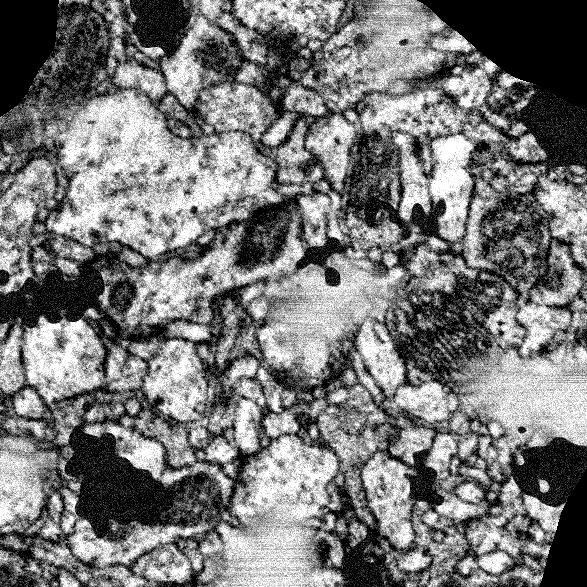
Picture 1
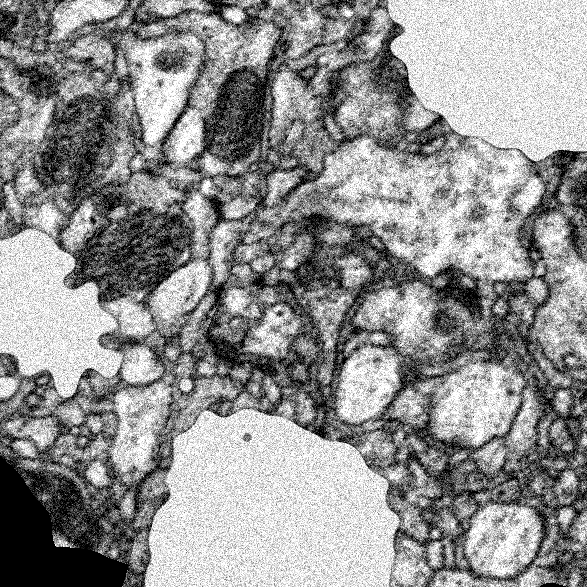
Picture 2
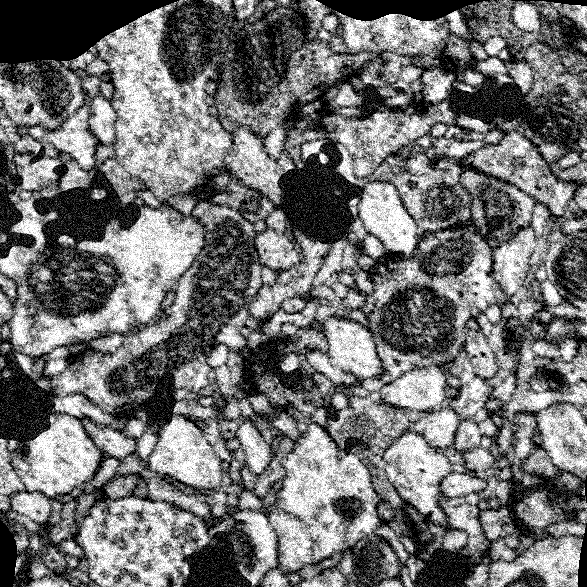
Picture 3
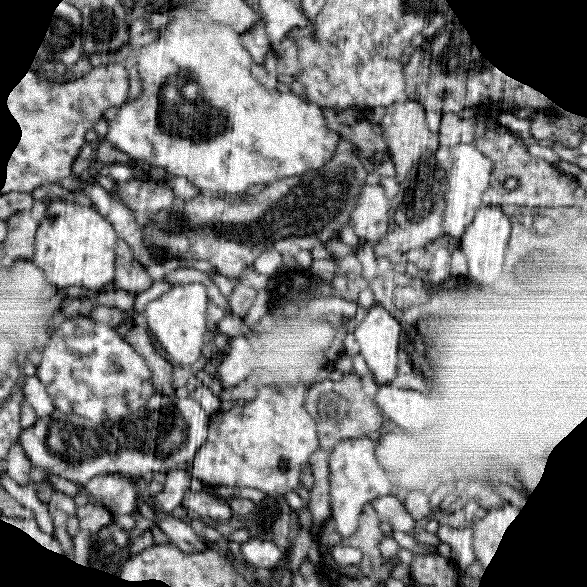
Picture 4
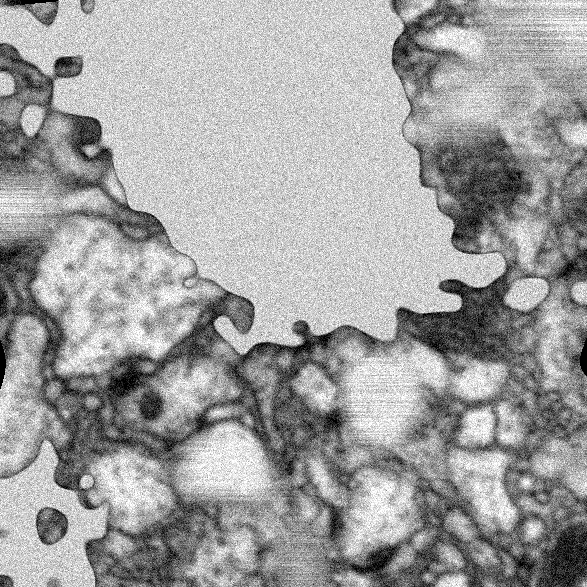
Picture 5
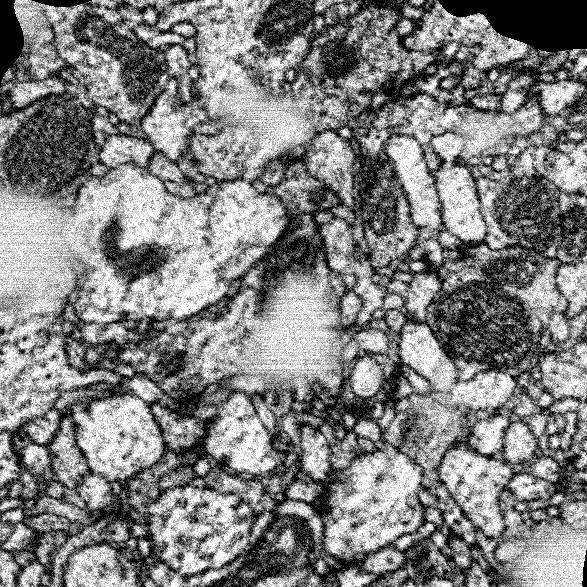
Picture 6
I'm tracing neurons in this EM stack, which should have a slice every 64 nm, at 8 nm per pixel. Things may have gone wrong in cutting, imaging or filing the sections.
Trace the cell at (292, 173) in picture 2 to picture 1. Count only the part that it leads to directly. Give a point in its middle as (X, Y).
(313, 208)

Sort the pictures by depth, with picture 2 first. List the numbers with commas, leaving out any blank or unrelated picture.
2, 5, 1, 6, 4, 3

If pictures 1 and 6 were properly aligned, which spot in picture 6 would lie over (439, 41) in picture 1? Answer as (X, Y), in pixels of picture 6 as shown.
(410, 42)

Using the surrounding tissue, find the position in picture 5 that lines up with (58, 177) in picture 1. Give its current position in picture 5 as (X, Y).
(46, 322)

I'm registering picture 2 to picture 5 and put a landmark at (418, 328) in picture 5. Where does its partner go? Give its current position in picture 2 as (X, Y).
(179, 255)

